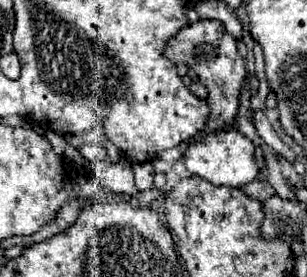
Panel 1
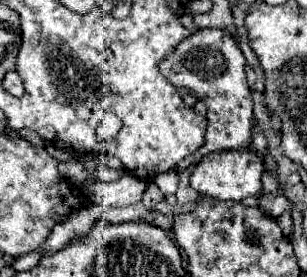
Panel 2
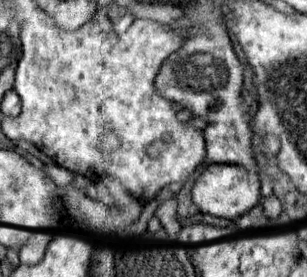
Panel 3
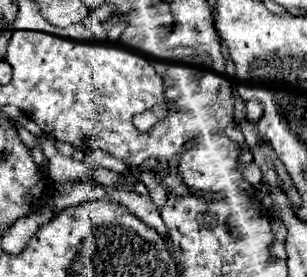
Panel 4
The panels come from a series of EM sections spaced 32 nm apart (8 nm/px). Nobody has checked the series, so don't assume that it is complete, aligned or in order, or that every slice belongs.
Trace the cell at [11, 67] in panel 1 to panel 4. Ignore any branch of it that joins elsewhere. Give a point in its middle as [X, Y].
[2, 74]

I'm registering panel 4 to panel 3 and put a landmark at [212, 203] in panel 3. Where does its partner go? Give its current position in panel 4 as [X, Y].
[198, 177]

